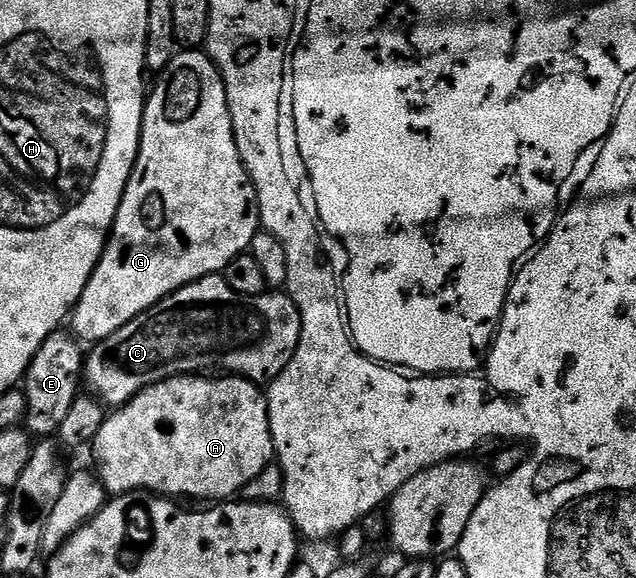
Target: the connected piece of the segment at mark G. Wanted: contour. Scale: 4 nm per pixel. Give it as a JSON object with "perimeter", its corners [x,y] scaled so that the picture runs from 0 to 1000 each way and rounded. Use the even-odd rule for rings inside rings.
{"perimeter":[[[289,83],[272,92],[267,111],[258,121],[250,123],[247,135],[252,137],[247,138],[241,156],[237,151],[226,180],[226,206],[220,223],[220,261],[214,272],[204,311],[195,327],[182,377],[176,382],[170,420],[164,424],[160,443],[154,450],[129,512],[110,538],[112,576],[132,595],[135,592],[138,592],[137,595],[164,592],[179,574],[186,574],[186,567],[204,561],[204,554],[211,554],[211,547],[226,543],[242,526],[248,526],[256,516],[286,500],[292,491],[308,488],[313,481],[322,481],[332,474],[346,474],[355,464],[355,457],[362,457],[362,450],[368,450],[376,439],[385,438],[395,427],[399,408],[410,396],[409,355],[403,349],[403,327],[381,284],[377,265],[371,254],[355,152],[340,109],[327,99],[319,85]]]}

